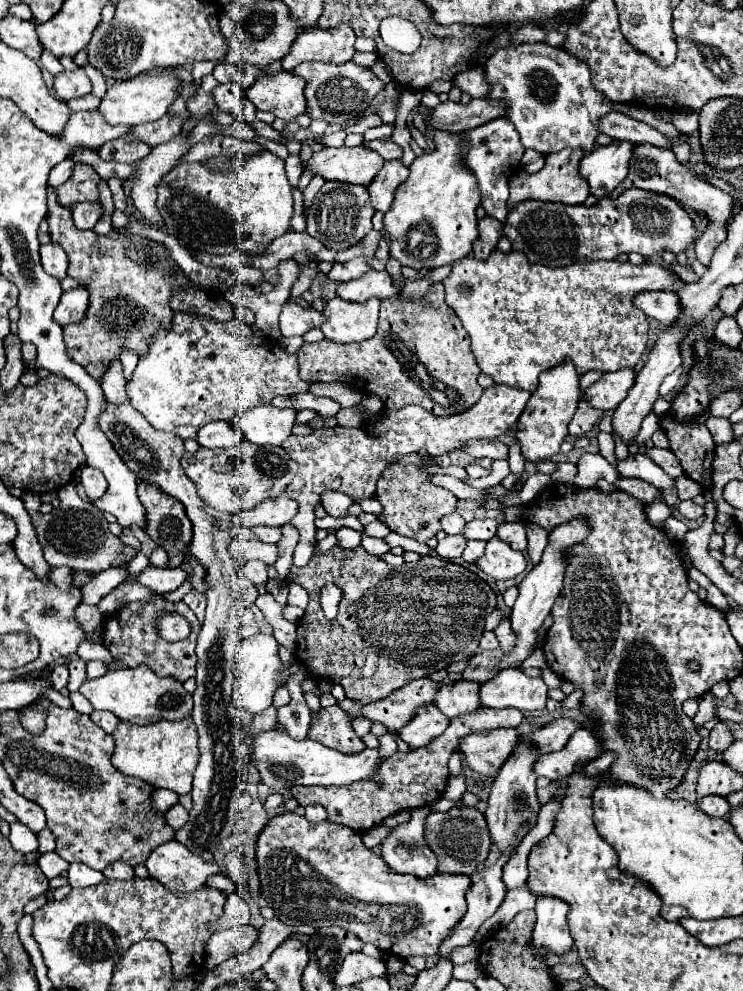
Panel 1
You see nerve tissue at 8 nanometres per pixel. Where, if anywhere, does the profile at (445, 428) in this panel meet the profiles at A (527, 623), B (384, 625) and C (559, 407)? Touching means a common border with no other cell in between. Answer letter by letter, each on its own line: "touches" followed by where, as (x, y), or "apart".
A: apart
B: touches (306, 564)
C: touches (523, 409)

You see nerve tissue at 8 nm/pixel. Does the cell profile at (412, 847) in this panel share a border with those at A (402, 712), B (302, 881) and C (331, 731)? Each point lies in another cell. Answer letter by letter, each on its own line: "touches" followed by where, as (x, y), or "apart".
A: apart
B: touches (404, 873)
C: apart

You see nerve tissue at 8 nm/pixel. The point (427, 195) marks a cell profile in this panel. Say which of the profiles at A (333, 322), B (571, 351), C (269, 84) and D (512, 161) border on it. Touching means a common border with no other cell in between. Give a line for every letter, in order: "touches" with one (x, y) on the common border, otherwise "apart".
A: apart
B: touches (460, 259)
C: apart
D: touches (468, 168)

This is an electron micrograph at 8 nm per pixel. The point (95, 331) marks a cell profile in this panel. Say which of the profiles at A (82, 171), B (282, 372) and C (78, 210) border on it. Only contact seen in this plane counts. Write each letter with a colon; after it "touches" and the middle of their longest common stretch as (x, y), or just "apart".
A: touches (58, 200)
B: touches (155, 331)
C: touches (74, 223)

